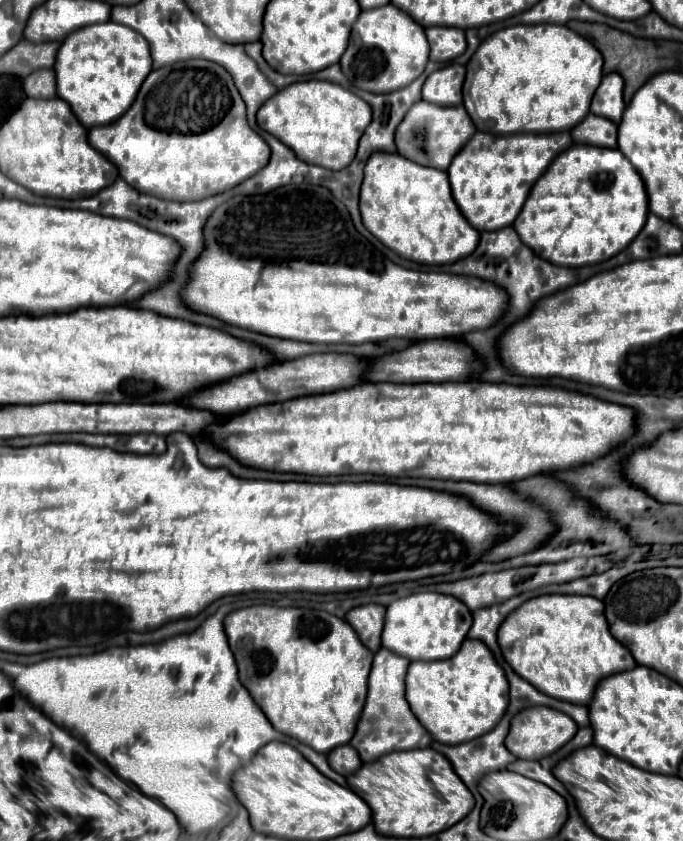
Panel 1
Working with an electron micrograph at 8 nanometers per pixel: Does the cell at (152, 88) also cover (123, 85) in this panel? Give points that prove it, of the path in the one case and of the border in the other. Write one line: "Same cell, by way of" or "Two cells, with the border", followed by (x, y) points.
Two cells, with the border (125, 113), (129, 110), (129, 107), (131, 107), (132, 102), (135, 102), (140, 86), (144, 83), (144, 78), (147, 78), (148, 74), (152, 70)

